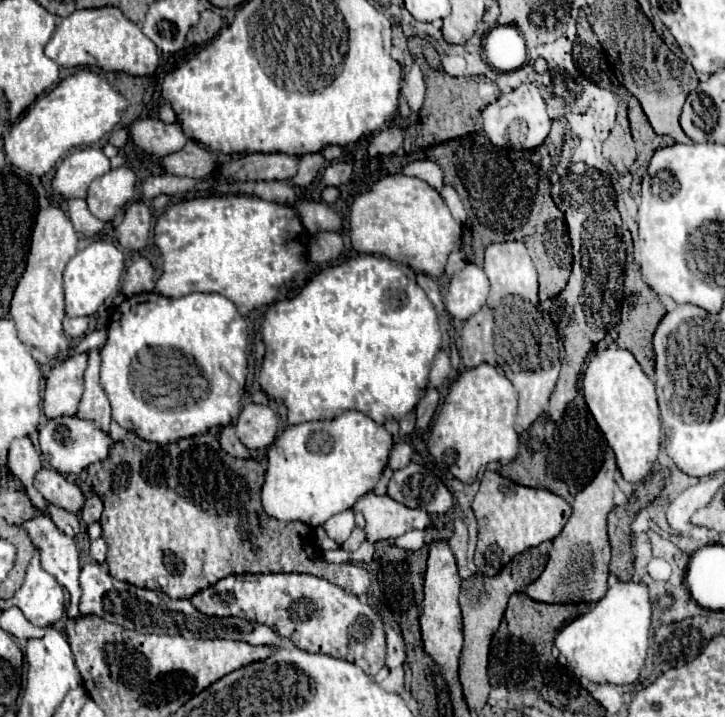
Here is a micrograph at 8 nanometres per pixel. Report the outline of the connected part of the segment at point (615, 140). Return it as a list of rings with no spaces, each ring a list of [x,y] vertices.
[[[618,122],[612,128],[608,140],[604,142],[604,158],[612,162],[618,174],[630,172],[630,166],[636,162],[636,150],[626,122]]]

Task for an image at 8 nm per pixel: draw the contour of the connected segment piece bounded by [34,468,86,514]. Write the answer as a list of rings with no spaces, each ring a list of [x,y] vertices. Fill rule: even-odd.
[[[42,468],[36,476],[34,476],[34,488],[54,506],[64,508],[72,514],[78,514],[86,502],[82,490],[68,482],[60,472],[52,470],[52,468]]]

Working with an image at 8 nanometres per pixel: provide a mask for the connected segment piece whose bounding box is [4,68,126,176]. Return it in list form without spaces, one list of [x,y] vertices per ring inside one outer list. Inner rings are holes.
[[[78,70],[62,80],[44,98],[36,100],[4,136],[6,162],[32,174],[44,176],[72,148],[90,146],[110,132],[126,110],[124,98],[92,70]]]

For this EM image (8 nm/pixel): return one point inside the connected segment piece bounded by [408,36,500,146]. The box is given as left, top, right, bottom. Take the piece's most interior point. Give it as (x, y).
(452, 107)

